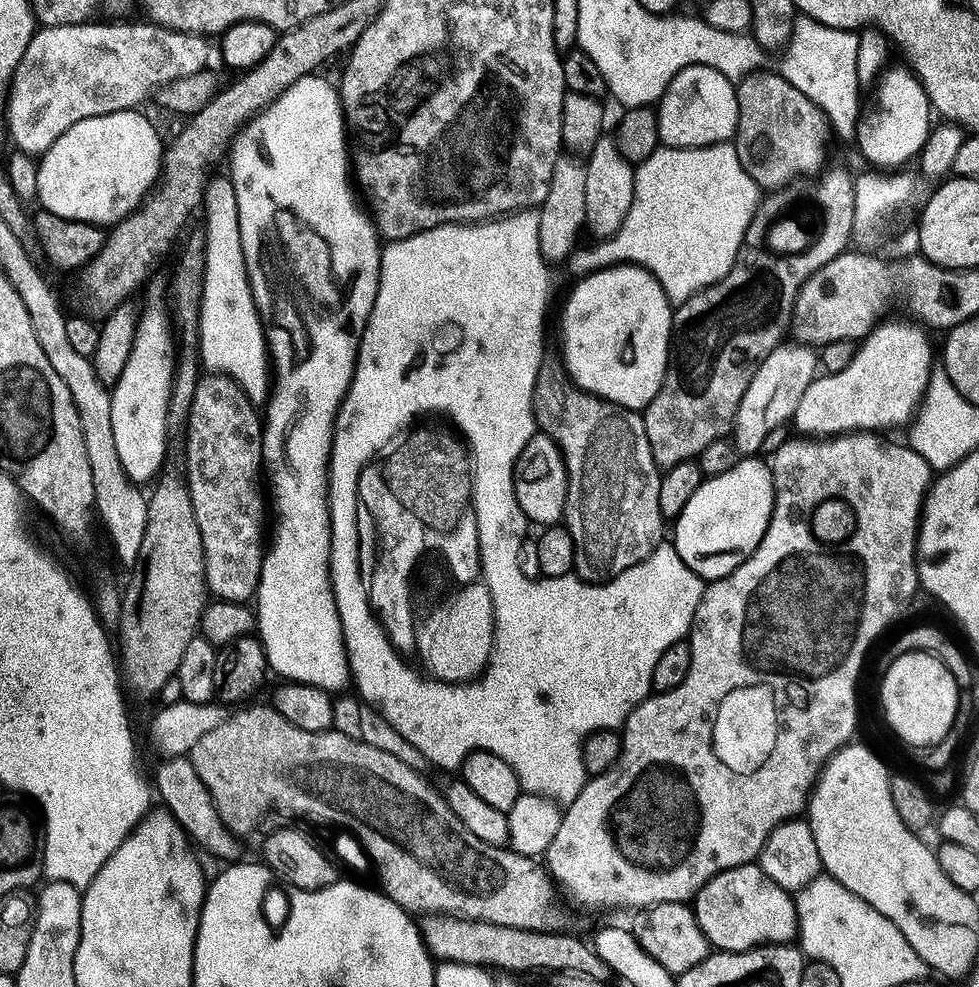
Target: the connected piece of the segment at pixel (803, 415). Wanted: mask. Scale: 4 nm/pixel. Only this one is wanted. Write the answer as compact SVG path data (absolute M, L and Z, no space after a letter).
M907 319L877 323L859 341L853 360L844 370L817 375L798 402L794 417L797 433L827 438L841 432L896 428L911 421L924 399L934 365L929 333L915 319Z

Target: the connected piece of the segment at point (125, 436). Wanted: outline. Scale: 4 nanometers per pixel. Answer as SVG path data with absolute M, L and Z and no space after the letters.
M152 304L139 313L136 324L136 337L130 350L129 360L122 370L120 379L111 389L112 405L110 406L110 427L114 430L114 450L118 450L118 462L122 462L122 470L137 485L157 479L160 466L166 459L168 430L167 404L170 402L172 376L176 368L177 345L174 343L174 332L170 327L170 316L160 304Z

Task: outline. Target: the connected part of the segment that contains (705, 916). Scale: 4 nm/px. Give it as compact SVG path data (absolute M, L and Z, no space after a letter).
M753 862L712 876L694 897L696 921L709 945L721 952L745 952L766 944L787 944L798 936L796 901Z

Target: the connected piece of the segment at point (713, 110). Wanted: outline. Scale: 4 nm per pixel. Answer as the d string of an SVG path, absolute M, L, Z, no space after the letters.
M706 65L686 66L674 74L655 109L659 143L670 148L701 148L731 141L739 118L736 87L718 70Z

